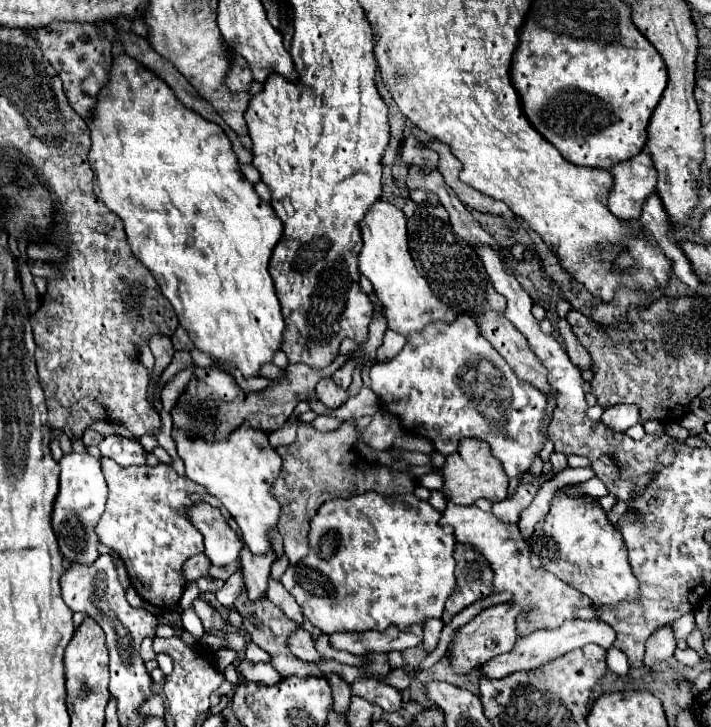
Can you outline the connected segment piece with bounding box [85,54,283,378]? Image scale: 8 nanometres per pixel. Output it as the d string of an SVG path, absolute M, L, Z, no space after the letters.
M125 54L113 56L113 64L111 64L111 70L107 72L107 76L109 76L109 82L99 92L99 98L95 102L95 110L91 112L91 118L85 120L89 130L91 130L89 162L91 162L91 170L95 174L95 194L101 198L101 202L111 212L115 212L123 220L133 254L143 262L143 266L157 280L163 296L171 302L175 314L179 316L179 324L187 330L187 334L193 340L195 348L201 350L201 352L209 352L215 358L235 362L245 378L259 376L259 364L271 362L273 354L281 348L281 342L283 342L281 306L279 306L279 300L275 296L273 280L271 280L269 270L267 270L271 252L273 252L275 244L281 238L281 222L279 222L277 214L271 210L269 204L265 204L257 196L257 192L253 190L253 184L241 174L235 152L233 152L233 146L231 146L231 140L227 138L225 130L219 124L205 120L199 114L195 114L193 110L189 110L187 106L183 106L175 98L173 90L159 76L151 74L143 64L139 64L137 60L133 60Z

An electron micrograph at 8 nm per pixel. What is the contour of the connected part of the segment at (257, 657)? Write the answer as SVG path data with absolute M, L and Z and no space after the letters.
M253 642L248 643L245 650L245 658L249 661L270 661L271 659L267 652Z

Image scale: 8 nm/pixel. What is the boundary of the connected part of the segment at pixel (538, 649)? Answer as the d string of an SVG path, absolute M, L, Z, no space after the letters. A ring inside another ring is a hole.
M571 620L571 622L563 622L563 626L555 628L555 630L535 630L535 634L527 634L527 638L519 638L515 648L511 652L505 652L505 654L499 654L495 658L491 658L491 662L485 662L483 666L477 668L479 676L487 674L487 678L503 678L507 674L513 674L513 672L519 672L519 670L533 670L533 668L539 668L571 650L577 650L577 648L583 648L585 644L597 644L597 646L603 646L603 648L611 648L615 642L615 630L603 622L603 620Z

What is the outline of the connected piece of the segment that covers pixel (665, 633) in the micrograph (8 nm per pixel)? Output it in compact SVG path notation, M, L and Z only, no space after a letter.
M661 626L647 638L647 652L645 652L645 666L657 668L659 664L667 662L675 650L675 636L671 634L671 626Z

